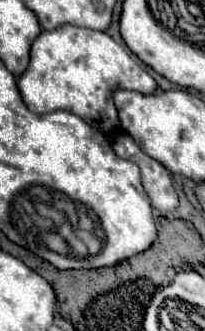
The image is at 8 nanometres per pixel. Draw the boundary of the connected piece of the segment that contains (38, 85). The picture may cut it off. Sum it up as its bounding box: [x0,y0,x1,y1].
[17,25,157,133]

